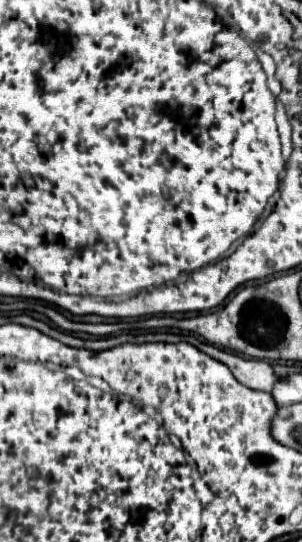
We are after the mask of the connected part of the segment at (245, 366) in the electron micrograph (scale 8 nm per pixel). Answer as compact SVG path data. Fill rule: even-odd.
M194 334L194 338L190 340L190 344L196 346L198 350L202 350L204 354L212 356L214 360L226 364L226 366L232 370L232 374L234 374L244 386L248 386L248 388L252 388L252 390L262 390L262 392L270 392L270 390L272 390L272 386L274 386L274 382L276 382L276 374L274 374L274 368L272 368L268 362L264 362L264 360L246 360L246 358L240 358L240 356L236 356L236 354L230 354L230 352L226 352L226 350L220 350L220 348L216 348L216 346L212 346L212 344L200 340L196 334Z

